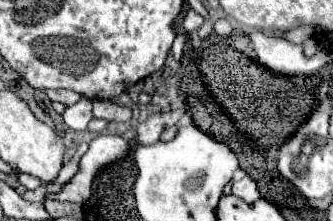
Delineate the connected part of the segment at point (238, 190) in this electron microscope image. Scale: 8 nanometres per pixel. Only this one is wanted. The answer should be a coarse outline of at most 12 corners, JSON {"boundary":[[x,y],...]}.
{"boundary":[[249,175],[233,181],[233,195],[247,203],[259,199],[255,181]]}

